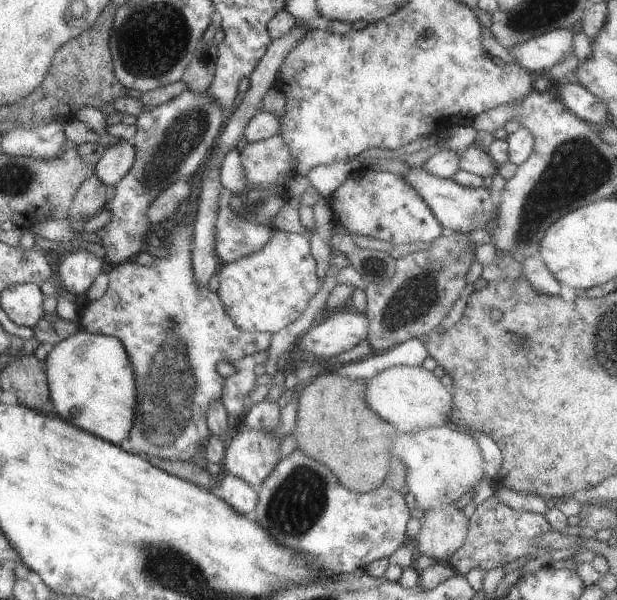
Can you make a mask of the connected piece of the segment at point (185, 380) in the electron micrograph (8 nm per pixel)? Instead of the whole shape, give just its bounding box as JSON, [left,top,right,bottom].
[78,220,272,460]

